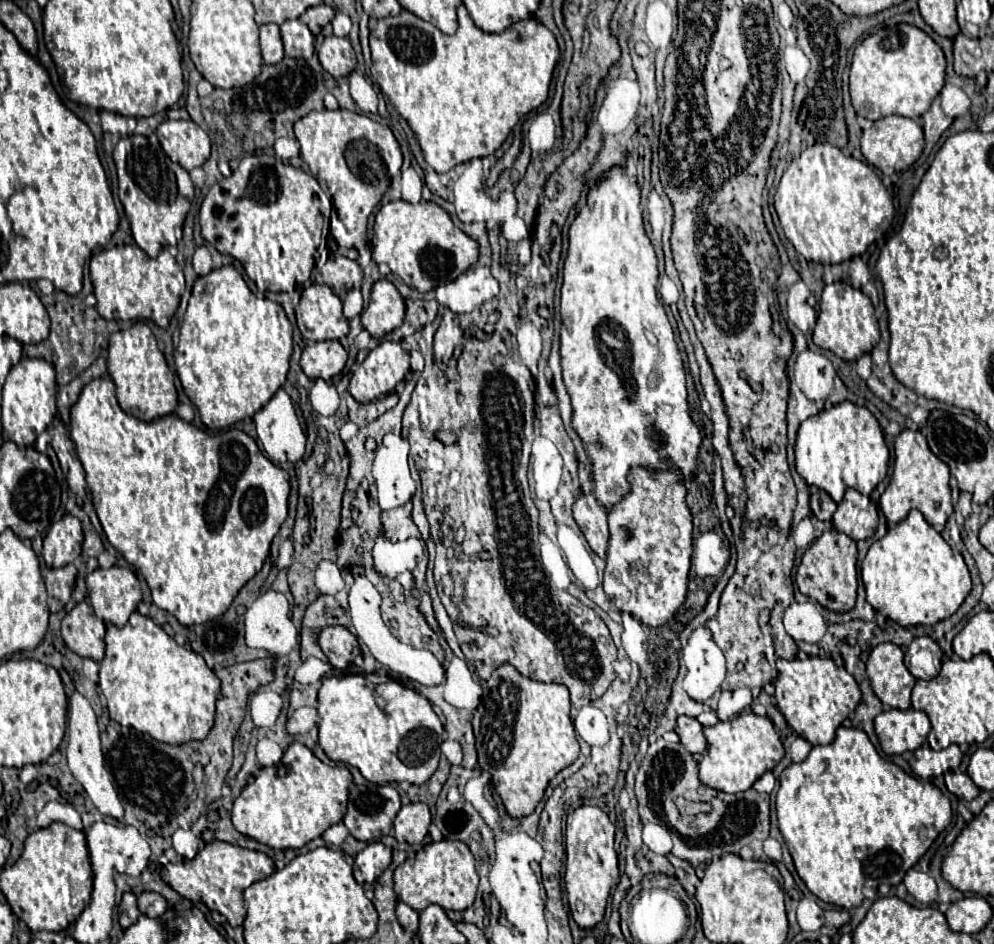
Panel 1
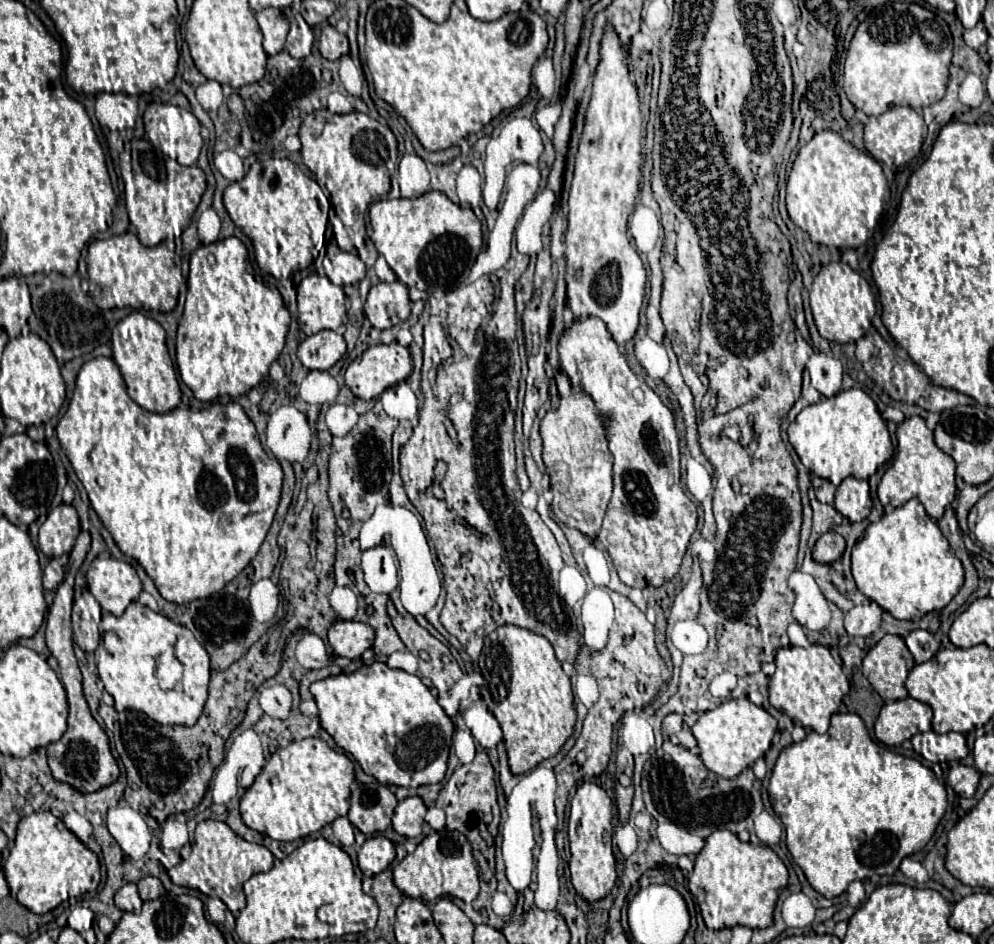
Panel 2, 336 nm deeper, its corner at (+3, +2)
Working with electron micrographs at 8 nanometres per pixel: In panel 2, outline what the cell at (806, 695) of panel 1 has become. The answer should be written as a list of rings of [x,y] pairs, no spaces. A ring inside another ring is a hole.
[[[823,645],[809,647],[785,647],[775,655],[775,673],[769,679],[769,703],[799,721],[805,729],[825,733],[829,729],[831,715],[839,709],[843,695],[849,691],[849,679],[831,651]]]

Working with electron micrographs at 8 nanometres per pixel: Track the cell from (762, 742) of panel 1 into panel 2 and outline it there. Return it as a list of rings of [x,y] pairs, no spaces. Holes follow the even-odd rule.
[[[739,697],[721,703],[711,711],[705,711],[691,727],[691,731],[697,739],[699,757],[707,769],[721,777],[737,777],[743,769],[751,767],[767,753],[773,739],[771,735],[777,731],[777,721],[763,707],[753,705],[747,697]]]

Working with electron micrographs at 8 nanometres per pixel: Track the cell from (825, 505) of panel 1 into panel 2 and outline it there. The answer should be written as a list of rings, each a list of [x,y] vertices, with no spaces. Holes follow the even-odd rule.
[[[813,477],[813,487],[815,487],[815,495],[817,495],[817,501],[819,503],[829,503],[833,505],[833,495],[835,495],[835,485],[827,479],[821,479],[821,477]]]

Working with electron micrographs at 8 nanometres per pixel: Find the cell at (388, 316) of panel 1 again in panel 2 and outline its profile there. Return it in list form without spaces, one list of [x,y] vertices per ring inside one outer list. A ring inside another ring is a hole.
[[[401,281],[377,283],[371,287],[363,309],[373,327],[391,329],[401,321],[407,321],[411,313],[409,289]]]

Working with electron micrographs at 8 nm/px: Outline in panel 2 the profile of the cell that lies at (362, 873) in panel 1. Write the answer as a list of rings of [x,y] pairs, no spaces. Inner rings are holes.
[[[383,835],[369,837],[359,849],[359,869],[367,877],[387,869],[393,863],[393,859],[395,859],[395,845]]]

